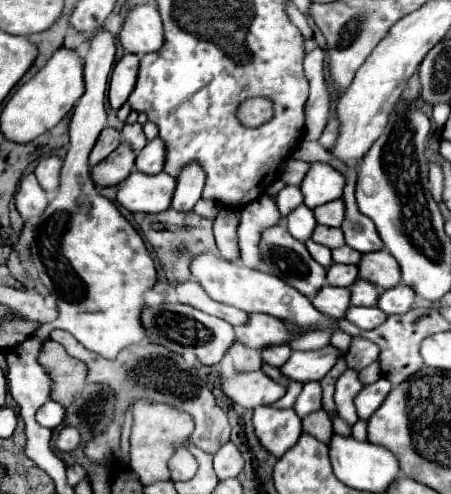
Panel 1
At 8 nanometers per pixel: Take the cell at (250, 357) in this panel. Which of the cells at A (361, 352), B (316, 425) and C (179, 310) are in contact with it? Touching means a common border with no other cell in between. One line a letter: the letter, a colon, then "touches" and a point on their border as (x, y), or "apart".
A: apart
B: apart
C: touches (229, 348)

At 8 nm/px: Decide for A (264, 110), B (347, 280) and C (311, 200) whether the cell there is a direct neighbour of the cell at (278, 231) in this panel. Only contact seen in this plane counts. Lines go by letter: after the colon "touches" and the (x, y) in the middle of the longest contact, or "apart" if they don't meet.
A: apart
B: touches (326, 277)
C: apart

